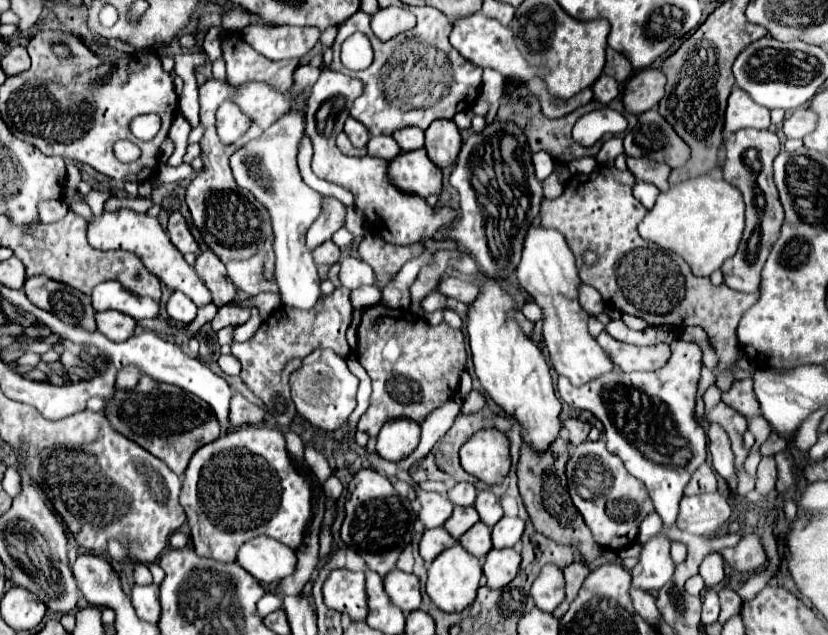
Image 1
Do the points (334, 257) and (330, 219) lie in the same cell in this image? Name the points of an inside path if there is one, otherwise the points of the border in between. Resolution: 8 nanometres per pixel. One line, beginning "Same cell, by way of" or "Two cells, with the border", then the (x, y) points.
Two cells, with the border (313, 254), (314, 251), (318, 247), (320, 247), (320, 245), (322, 245), (322, 243), (331, 240)

